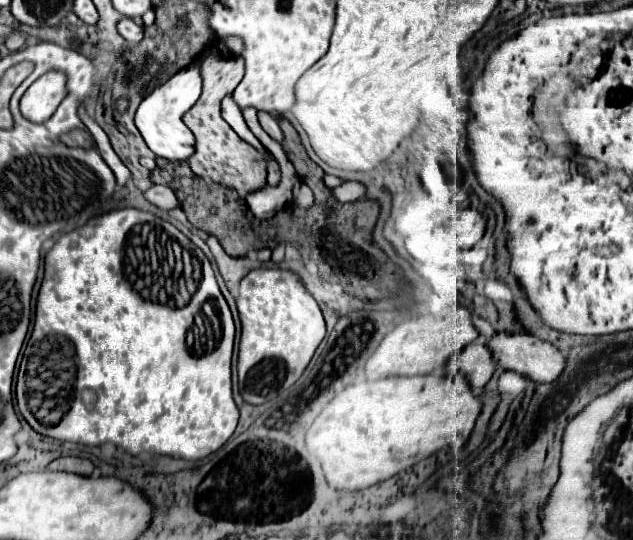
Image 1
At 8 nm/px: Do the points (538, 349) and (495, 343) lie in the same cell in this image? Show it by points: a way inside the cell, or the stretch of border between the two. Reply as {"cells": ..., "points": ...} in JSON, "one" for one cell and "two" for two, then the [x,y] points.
{"cells":"one","points":[[525,345]]}

